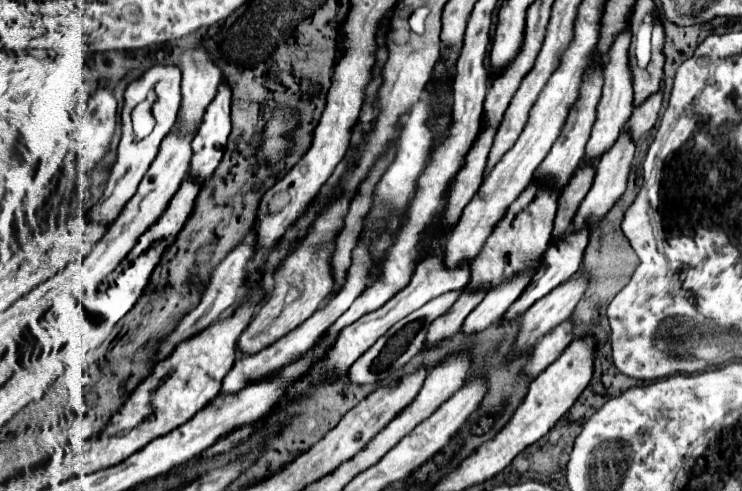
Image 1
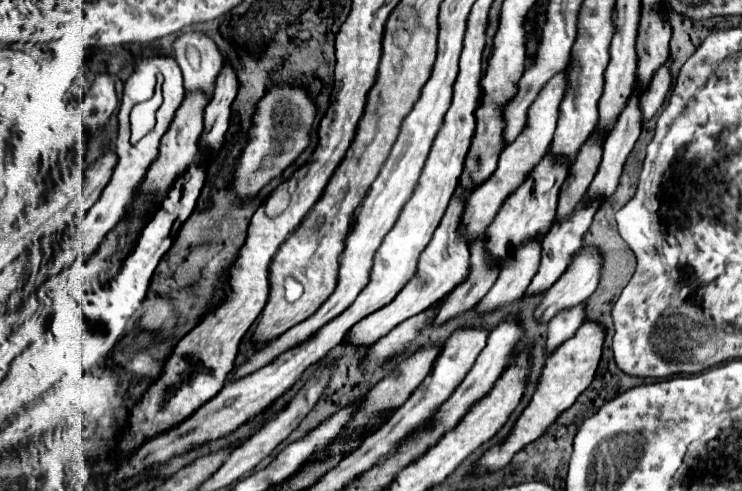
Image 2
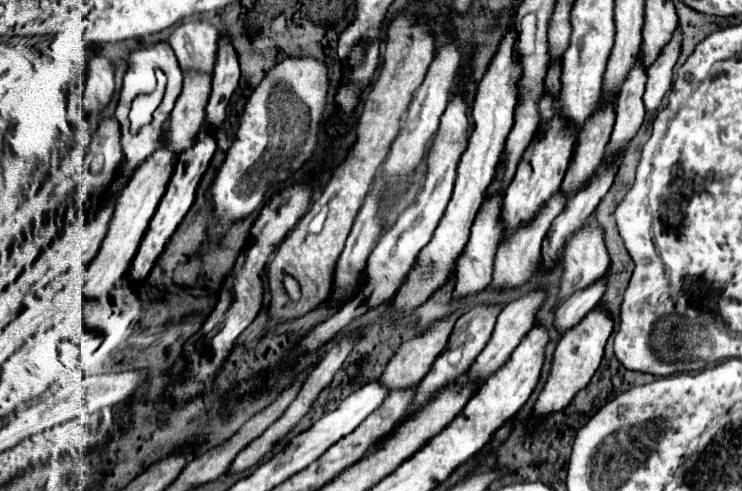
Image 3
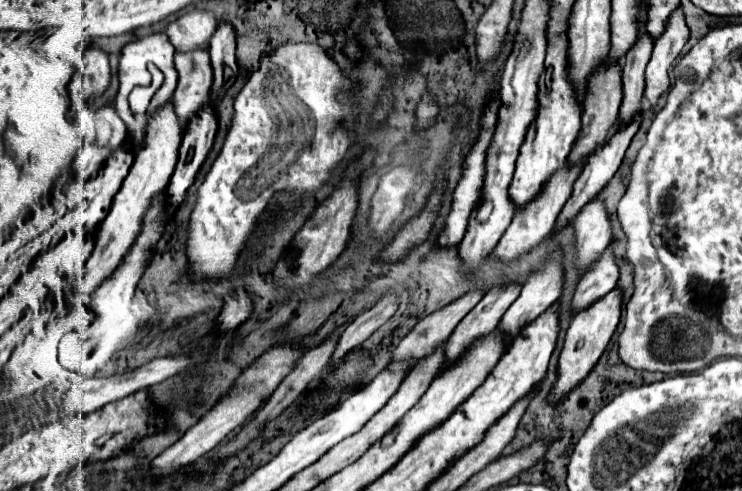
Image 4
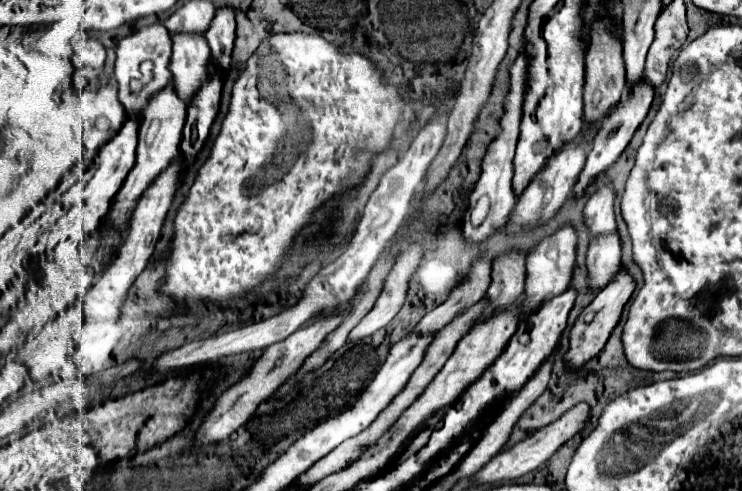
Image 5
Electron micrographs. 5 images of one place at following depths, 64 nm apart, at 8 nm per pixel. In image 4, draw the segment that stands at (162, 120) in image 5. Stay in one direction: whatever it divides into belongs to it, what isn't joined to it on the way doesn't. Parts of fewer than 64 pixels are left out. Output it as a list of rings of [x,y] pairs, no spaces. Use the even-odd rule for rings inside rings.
[[[172,104],[168,108],[160,108],[160,112],[154,112],[148,122],[148,148],[140,152],[140,156],[134,158],[134,164],[124,178],[118,194],[114,196],[114,202],[110,206],[108,216],[100,224],[100,240],[96,240],[96,248],[86,264],[86,272],[90,282],[95,286],[100,282],[106,282],[116,268],[122,264],[124,256],[134,246],[140,230],[142,230],[142,218],[152,206],[154,198],[168,186],[170,176],[178,162],[178,148],[180,148],[180,124],[176,124],[176,114],[172,112]]]

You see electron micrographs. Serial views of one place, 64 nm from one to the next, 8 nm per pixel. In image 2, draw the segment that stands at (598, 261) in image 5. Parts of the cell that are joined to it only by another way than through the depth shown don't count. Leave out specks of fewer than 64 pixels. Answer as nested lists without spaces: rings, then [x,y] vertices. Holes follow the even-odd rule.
[[[584,302],[578,304],[576,308],[570,308],[568,312],[560,312],[560,316],[556,316],[556,320],[552,320],[552,324],[548,324],[546,346],[544,346],[546,356],[550,356],[558,346],[562,346],[566,340],[570,340],[576,334],[576,330],[584,322],[582,310],[584,310]]]

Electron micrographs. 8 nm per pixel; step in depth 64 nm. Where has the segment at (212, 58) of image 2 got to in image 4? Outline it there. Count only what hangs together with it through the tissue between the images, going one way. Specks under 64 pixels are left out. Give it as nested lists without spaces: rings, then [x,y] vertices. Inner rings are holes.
[[[190,10],[176,22],[168,24],[166,34],[176,52],[194,52],[210,48],[210,38],[216,30],[216,18],[206,10]]]

